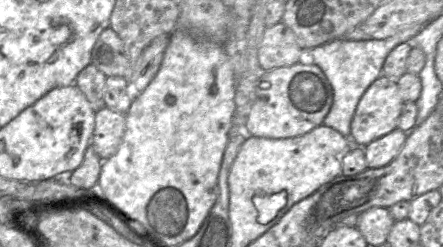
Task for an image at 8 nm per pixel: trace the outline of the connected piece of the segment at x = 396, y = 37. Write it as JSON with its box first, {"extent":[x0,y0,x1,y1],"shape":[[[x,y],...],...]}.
{"extent":[307,25,424,138],"shape":[[[422,25],[409,26],[385,39],[348,40],[341,37],[309,50],[307,59],[322,70],[333,90],[333,102],[322,124],[350,138],[351,121],[357,104],[370,84],[382,75],[387,55],[398,44],[410,42],[424,27]]]}

